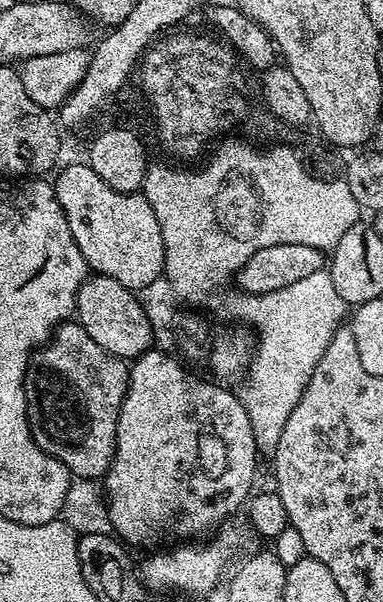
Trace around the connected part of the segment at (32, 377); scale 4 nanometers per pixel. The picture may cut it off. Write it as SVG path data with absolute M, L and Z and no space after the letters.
M65 322L54 331L54 334L48 339L47 343L42 345L32 355L31 363L27 366L27 377L23 379L25 386L25 394L27 395L27 420L31 423L31 434L35 438L41 450L45 450L47 454L53 458L57 458L62 462L72 477L81 479L83 482L99 482L106 477L111 463L115 460L115 439L117 438L117 422L121 414L121 406L125 402L127 394L127 385L129 383L129 364L128 361L120 360L118 356L109 354L105 350L101 350L101 346L97 346L97 342L93 342L93 338L89 338L89 334L85 331L82 324L78 322Z

